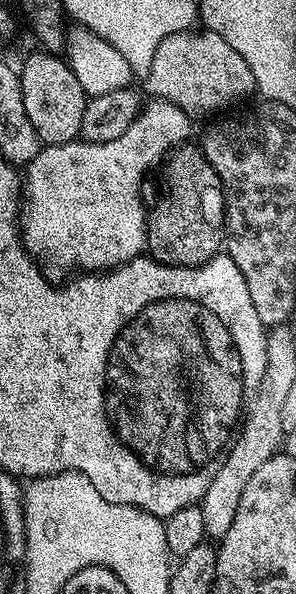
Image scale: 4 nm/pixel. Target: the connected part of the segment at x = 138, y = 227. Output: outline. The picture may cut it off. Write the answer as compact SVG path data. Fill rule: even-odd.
M152 98L141 107L140 113L136 116L134 122L130 122L130 126L126 130L126 134L118 134L118 138L114 138L110 142L89 142L83 138L71 140L69 144L49 144L41 147L40 153L33 160L28 161L26 171L28 171L28 213L22 216L22 243L33 257L40 258L44 255L46 259L53 260L58 267L64 268L67 264L73 264L74 267L80 268L76 270L111 270L119 268L121 264L125 264L128 260L132 260L135 256L141 255L145 251L146 241L148 238L148 226L146 223L146 204L140 201L140 187L144 184L144 175L148 172L148 167L165 154L171 153L172 149L185 143L189 139L188 123L190 117L176 104L172 104L168 100L161 98Z

